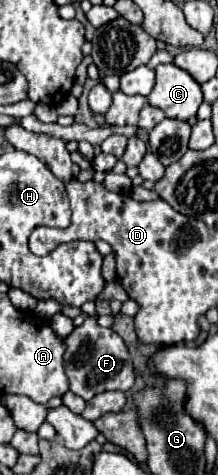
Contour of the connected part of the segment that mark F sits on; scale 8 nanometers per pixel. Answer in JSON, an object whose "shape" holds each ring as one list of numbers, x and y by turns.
{"shape":[[98,314,86,316,84,324,74,328,74,332,66,338,66,374,70,376,70,390,84,400,90,400,92,396,104,392,104,390,120,390,126,392,134,384,134,366,132,356,128,352,128,346,124,340,112,330,102,328,98,324]]}

